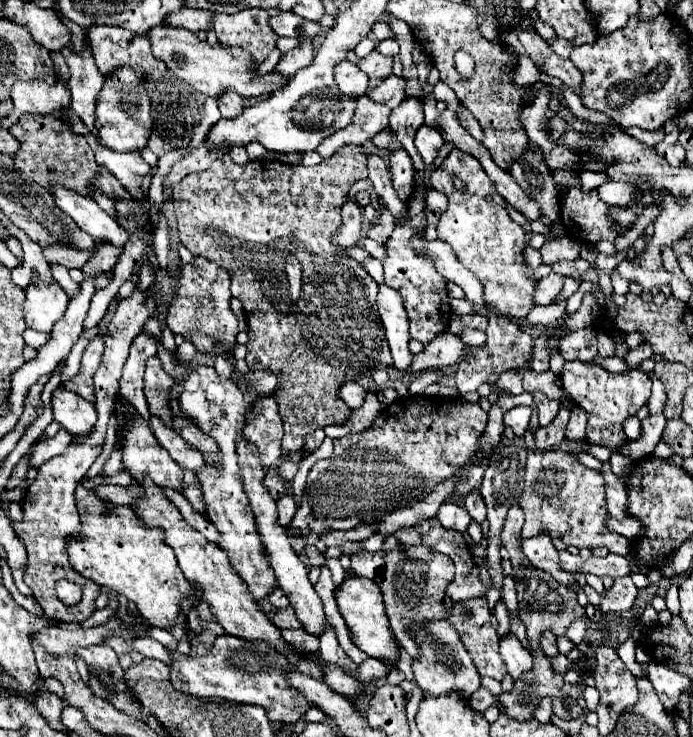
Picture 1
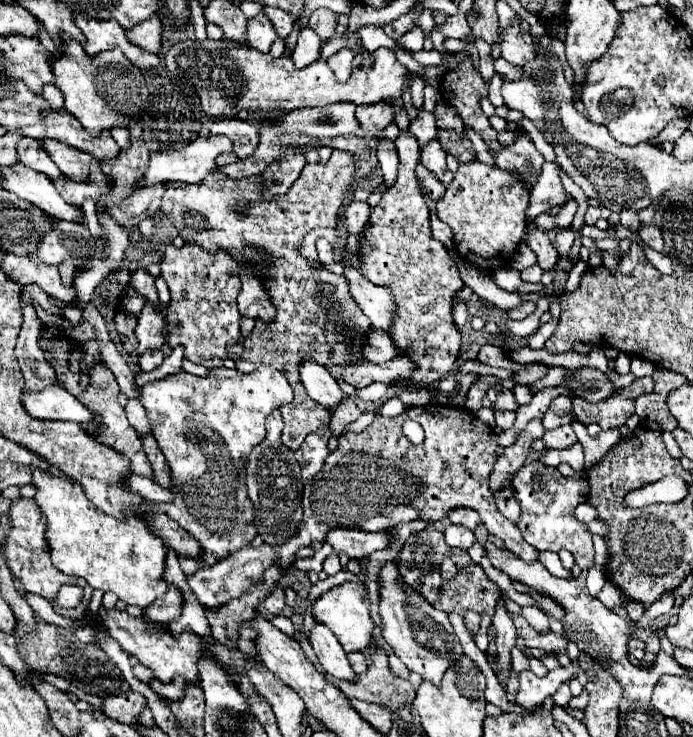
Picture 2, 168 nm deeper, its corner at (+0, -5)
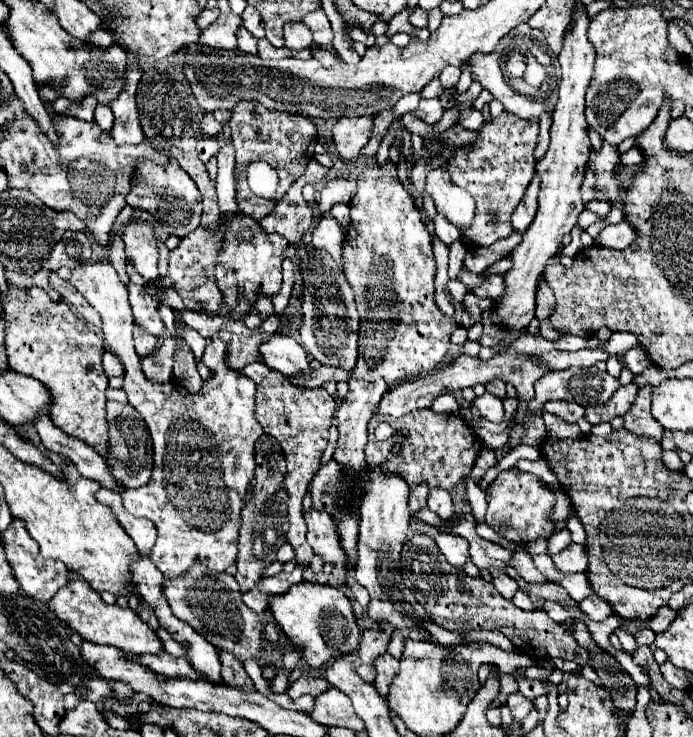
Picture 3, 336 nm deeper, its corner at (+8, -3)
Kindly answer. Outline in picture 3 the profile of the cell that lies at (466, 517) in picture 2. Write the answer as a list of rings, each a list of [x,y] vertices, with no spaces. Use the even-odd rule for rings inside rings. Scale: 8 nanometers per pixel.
[[[431,489],[429,497],[427,497],[427,507],[437,513],[441,519],[451,519],[455,515],[453,511],[453,501],[451,495],[443,489]]]

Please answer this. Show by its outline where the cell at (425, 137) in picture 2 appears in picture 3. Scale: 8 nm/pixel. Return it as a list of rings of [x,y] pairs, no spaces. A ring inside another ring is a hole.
[[[435,215],[435,221],[433,221],[433,225],[435,225],[435,235],[437,235],[437,239],[441,241],[441,243],[445,243],[445,245],[451,245],[453,241],[457,241],[457,239],[461,239],[461,233],[459,233],[459,229],[455,227],[455,225],[451,225],[443,215]]]

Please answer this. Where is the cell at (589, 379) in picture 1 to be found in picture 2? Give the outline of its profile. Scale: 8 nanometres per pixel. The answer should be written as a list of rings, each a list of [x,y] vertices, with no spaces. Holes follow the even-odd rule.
[[[641,377],[635,379],[629,387],[617,389],[611,397],[607,397],[607,401],[589,403],[587,399],[573,395],[571,397],[573,413],[583,425],[599,423],[601,429],[617,429],[635,413],[635,399],[639,395],[651,393],[651,389],[653,389],[653,379]]]

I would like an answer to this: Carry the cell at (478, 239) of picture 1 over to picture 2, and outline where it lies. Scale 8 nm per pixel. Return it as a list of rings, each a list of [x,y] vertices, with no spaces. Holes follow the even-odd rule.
[[[461,163],[445,195],[437,199],[435,209],[439,219],[453,231],[457,253],[475,267],[491,271],[511,263],[511,257],[525,235],[527,205],[529,191],[515,173],[483,163]]]

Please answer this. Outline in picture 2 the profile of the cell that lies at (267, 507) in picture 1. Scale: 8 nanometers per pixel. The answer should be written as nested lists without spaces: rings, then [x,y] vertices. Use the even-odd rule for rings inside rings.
[[[315,623],[309,633],[309,643],[323,665],[325,673],[337,677],[337,679],[355,679],[355,673],[347,661],[347,653],[339,645],[337,637],[327,629],[327,625]]]

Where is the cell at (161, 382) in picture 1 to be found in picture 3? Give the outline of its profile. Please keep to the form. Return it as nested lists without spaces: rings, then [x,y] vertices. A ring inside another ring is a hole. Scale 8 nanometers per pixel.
[[[135,327],[133,337],[135,337],[135,349],[137,349],[139,357],[151,355],[151,351],[157,349],[157,345],[159,345],[159,339],[155,335],[145,333],[145,331],[139,331],[139,327]]]

